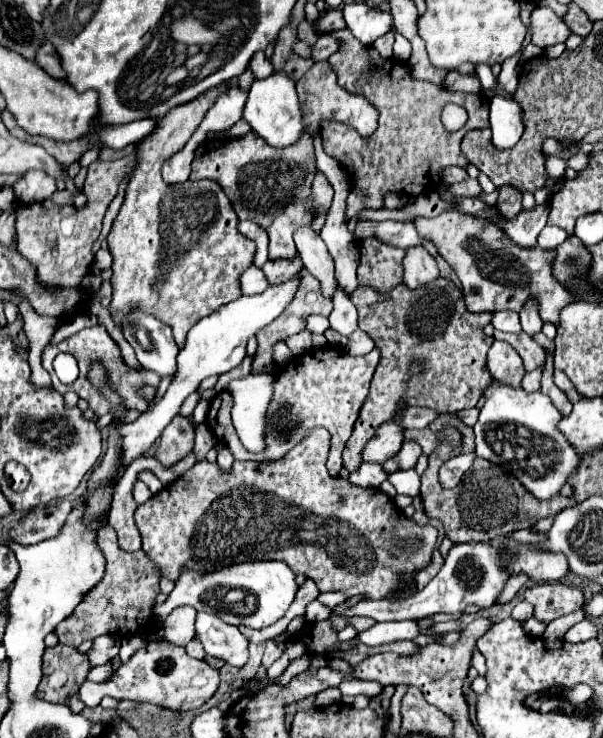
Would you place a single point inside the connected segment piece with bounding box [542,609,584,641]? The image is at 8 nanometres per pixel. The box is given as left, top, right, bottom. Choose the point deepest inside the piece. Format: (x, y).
(555, 629)

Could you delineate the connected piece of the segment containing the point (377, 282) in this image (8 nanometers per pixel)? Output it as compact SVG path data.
M372 243L372 247L370 259L362 259L358 267L358 281L378 293L388 293L402 283L402 261L406 249L390 247L386 243Z

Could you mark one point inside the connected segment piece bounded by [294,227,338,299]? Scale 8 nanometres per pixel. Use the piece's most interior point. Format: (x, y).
(315, 256)

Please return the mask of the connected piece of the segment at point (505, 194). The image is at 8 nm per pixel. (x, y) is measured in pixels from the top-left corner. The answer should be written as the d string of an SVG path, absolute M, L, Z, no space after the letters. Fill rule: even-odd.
M504 185L504 189L500 191L500 199L498 199L498 211L506 217L512 219L522 211L522 193L512 187L512 185Z

